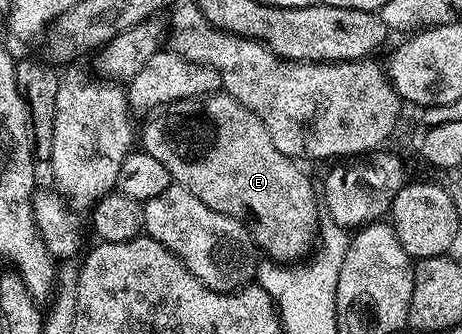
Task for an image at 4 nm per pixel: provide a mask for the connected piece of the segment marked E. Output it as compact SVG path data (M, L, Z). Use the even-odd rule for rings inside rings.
M218 92L203 98L184 98L157 106L144 118L145 123L139 126L140 149L155 156L155 160L167 168L176 185L187 188L187 192L203 200L207 208L215 208L215 212L223 212L223 216L231 216L240 222L250 239L270 254L266 254L270 259L289 262L310 249L319 228L318 191L317 194L313 191L313 182L297 167L300 165L275 148L271 132L267 132L263 120L259 120L255 112L243 108L243 104L229 94Z

